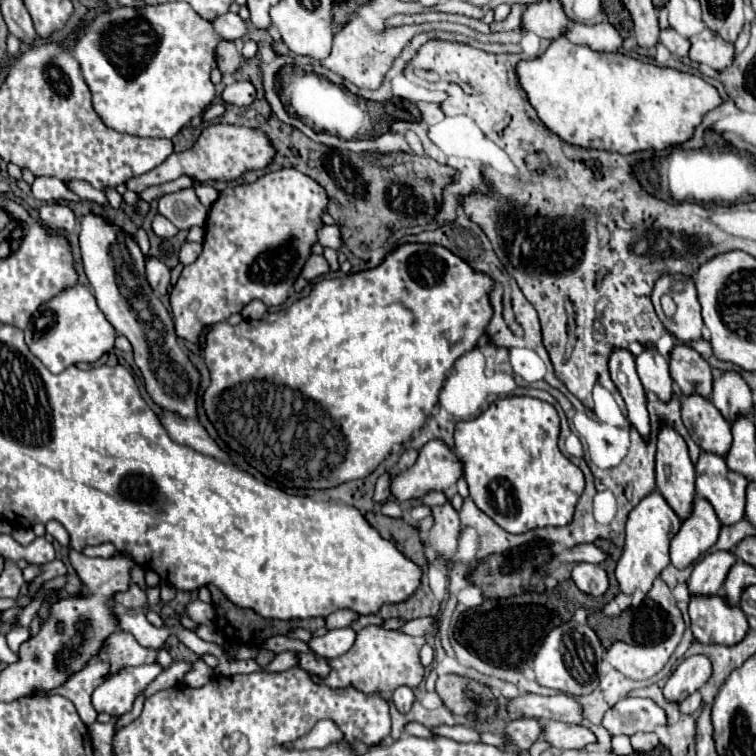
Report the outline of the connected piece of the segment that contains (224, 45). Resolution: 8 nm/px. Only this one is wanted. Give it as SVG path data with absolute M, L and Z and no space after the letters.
M219 40L215 48L215 60L223 74L235 74L237 68L241 66L241 54L229 40Z

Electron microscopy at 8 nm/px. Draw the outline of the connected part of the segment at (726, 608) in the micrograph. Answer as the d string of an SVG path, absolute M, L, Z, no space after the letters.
M691 596L689 602L691 632L703 644L737 644L749 630L747 618L739 606L731 606L725 596Z

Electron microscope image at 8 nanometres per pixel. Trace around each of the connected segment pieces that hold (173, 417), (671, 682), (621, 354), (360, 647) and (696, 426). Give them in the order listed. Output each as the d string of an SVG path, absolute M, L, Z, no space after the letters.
M163 412L161 414L161 424L165 426L165 430L169 430L169 436L183 444L183 446L189 446L193 448L195 452L199 454L205 454L205 456L211 456L215 460L221 460L221 462L233 462L231 456L219 448L219 444L215 440L211 440L211 436L207 434L207 430L199 424L199 420L193 420L193 418L181 418L173 412Z
M699 654L699 656L685 658L665 684L665 690L663 690L665 698L675 702L685 700L689 694L697 692L711 678L711 672L713 668L711 668L709 656Z
M613 348L609 356L609 374L627 404L627 418L643 438L649 434L649 414L645 408L645 390L635 370L635 358L625 348Z
M367 626L361 632L357 632L351 650L347 650L343 656L327 660L331 670L325 678L317 674L309 674L309 676L315 684L325 684L333 690L345 690L351 686L371 696L379 694L383 700L391 702L391 696L397 686L419 686L419 682L425 678L425 668L419 660L419 652L423 644L425 638L407 636L397 630L385 630L379 626Z
M689 394L681 402L683 424L701 450L713 450L725 456L731 446L731 426L709 398Z

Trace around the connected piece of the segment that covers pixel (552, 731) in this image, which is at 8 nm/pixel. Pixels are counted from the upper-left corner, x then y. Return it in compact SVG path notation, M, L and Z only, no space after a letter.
M547 722L543 730L543 738L557 748L583 748L595 742L595 734L581 724L565 724L565 722Z

